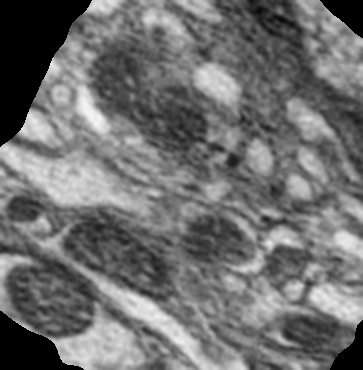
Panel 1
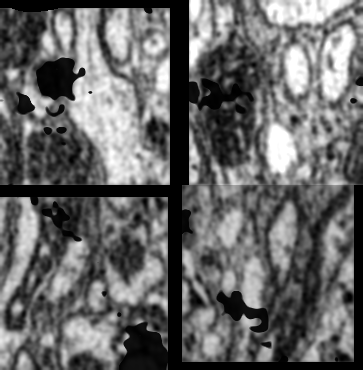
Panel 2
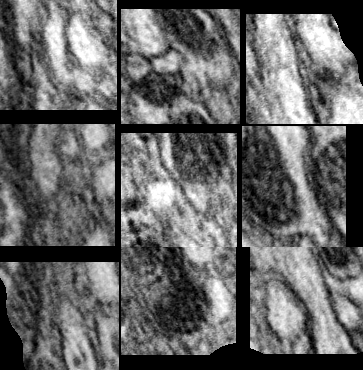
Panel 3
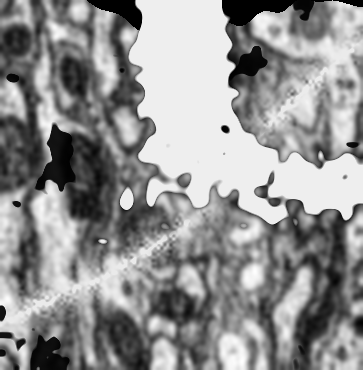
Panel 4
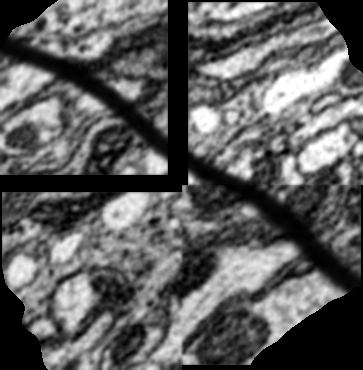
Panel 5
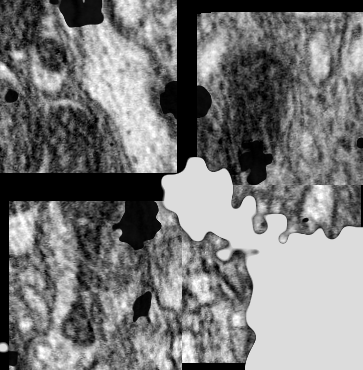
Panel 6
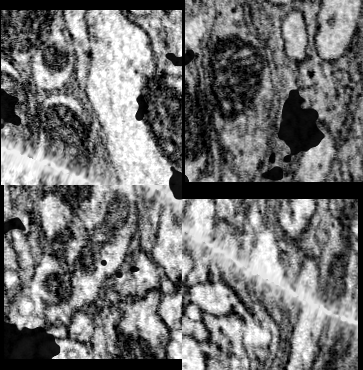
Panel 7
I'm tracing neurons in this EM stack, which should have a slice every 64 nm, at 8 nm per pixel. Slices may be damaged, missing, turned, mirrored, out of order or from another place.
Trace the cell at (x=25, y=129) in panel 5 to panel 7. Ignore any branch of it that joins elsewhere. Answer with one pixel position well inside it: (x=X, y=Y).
(x=295, y=32)

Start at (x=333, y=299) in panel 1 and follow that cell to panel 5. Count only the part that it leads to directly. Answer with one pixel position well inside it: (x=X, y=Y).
(x=322, y=151)

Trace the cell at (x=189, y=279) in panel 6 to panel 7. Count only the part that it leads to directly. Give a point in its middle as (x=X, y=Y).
(x=216, y=299)

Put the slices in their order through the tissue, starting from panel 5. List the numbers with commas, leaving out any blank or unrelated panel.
5, 4, 3, 1, 2, 6, 7

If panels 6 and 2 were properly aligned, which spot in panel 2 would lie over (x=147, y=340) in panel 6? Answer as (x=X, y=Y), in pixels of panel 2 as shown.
(x=85, y=330)

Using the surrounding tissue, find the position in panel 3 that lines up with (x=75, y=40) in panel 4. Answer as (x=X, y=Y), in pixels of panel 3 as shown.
(x=343, y=286)

